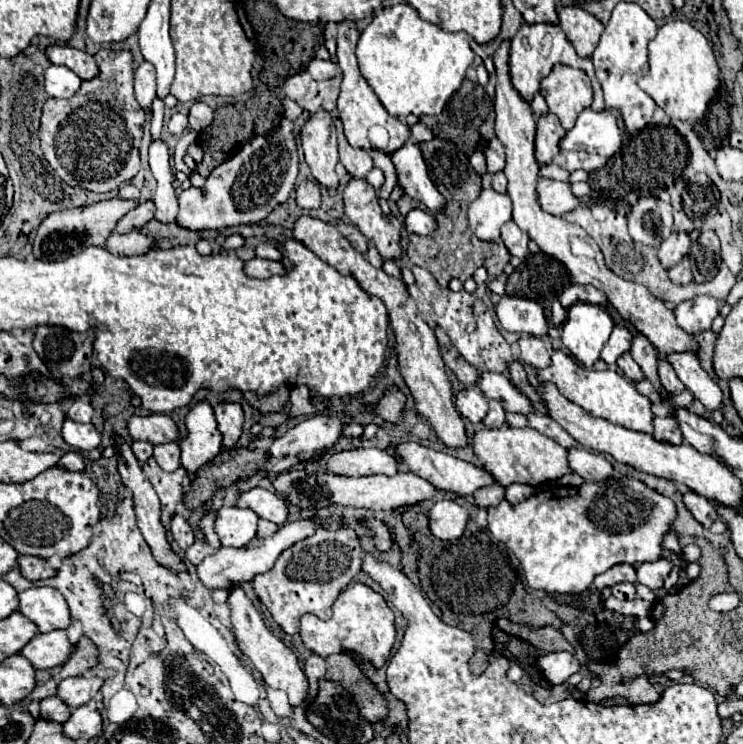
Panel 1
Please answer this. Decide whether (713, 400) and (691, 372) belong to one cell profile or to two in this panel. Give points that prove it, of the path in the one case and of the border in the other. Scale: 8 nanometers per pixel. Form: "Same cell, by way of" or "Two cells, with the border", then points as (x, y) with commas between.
Same cell, by way of (705, 385)

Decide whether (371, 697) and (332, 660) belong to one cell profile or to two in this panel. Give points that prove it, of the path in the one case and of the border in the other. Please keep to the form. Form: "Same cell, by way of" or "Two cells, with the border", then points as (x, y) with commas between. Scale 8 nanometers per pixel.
Same cell, by way of (348, 679)

